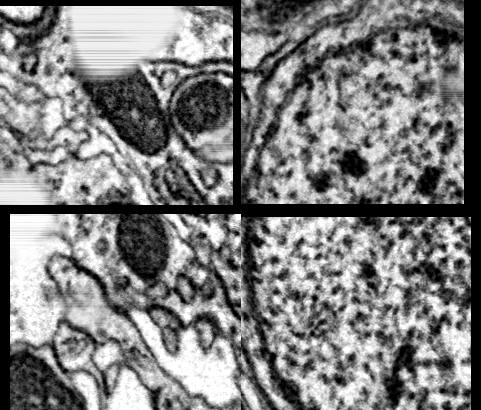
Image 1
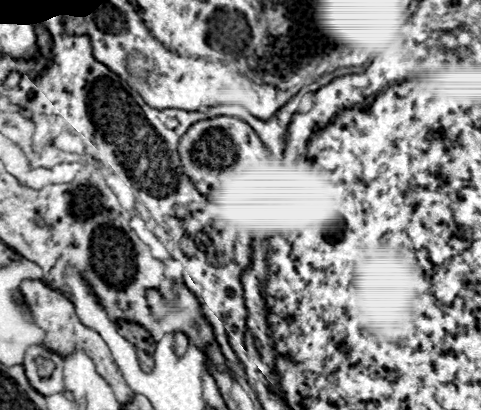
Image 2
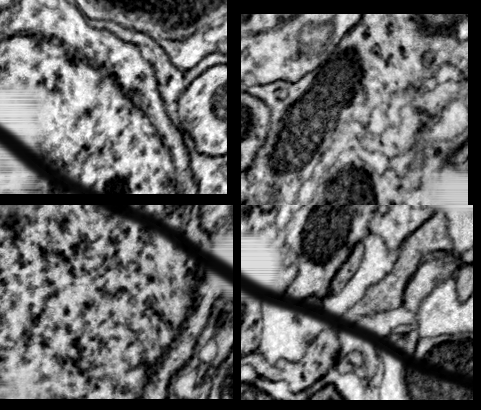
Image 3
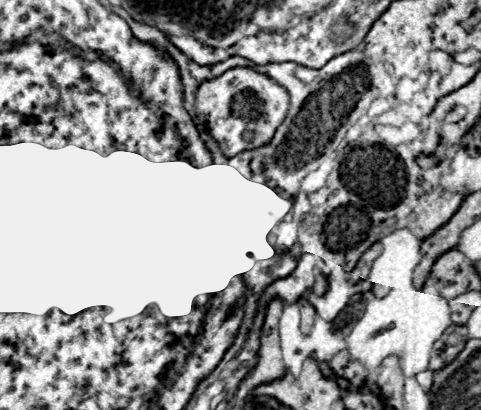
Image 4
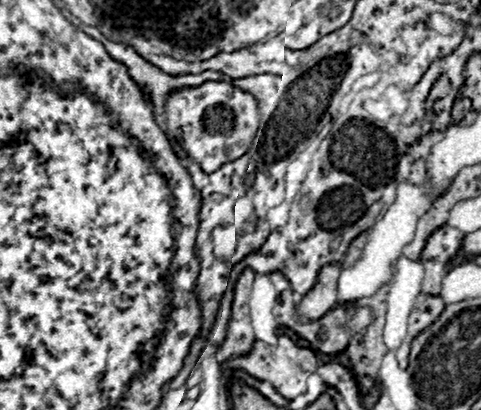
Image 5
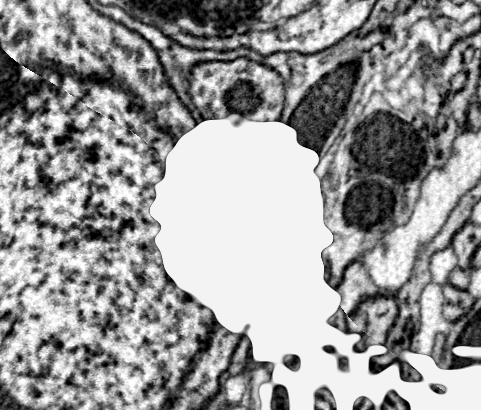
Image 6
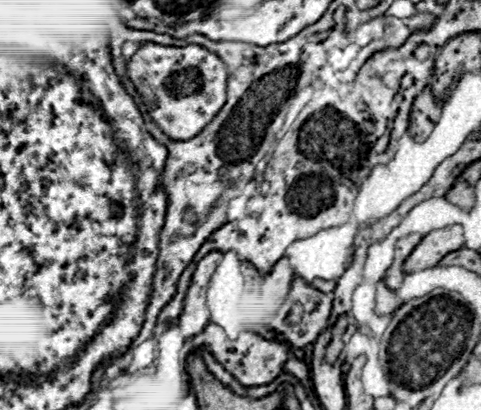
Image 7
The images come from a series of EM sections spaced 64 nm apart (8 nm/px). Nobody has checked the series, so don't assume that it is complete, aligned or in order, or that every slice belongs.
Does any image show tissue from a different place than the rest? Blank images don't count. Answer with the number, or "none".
none

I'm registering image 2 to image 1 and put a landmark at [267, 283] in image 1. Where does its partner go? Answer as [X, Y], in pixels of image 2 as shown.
[275, 320]

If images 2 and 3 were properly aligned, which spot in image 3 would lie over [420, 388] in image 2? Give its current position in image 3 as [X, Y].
[57, 315]

